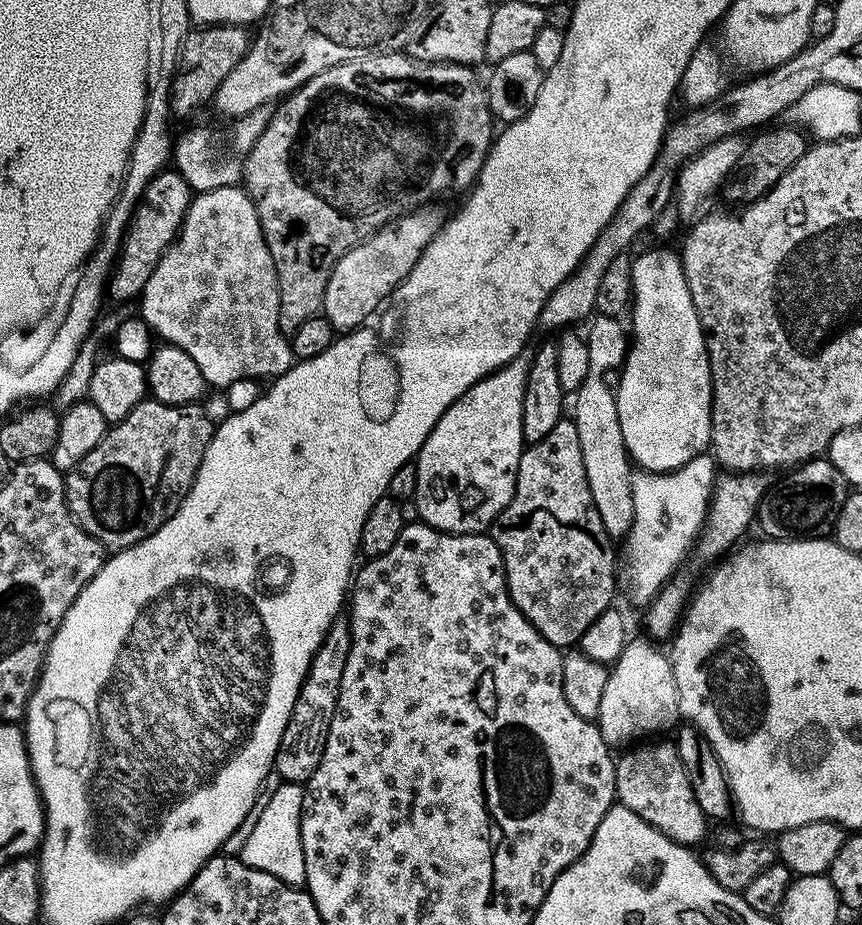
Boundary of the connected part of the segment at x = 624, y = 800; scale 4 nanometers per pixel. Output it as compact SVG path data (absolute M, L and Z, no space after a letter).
M675 743L644 744L616 760L616 799L674 842L696 846L710 824L694 798Z

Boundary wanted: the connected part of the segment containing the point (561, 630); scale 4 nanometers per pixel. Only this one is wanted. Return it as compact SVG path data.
M561 418L558 426L553 426L550 434L546 434L546 438L542 438L542 442L534 442L525 447L518 462L514 494L508 505L492 521L490 535L502 554L506 586L514 606L518 606L518 610L528 619L530 626L534 626L534 630L538 630L538 634L542 634L542 638L546 638L546 642L550 642L554 647L568 650L579 645L582 634L586 634L586 630L590 630L590 626L594 626L596 619L613 607L612 599L616 596L616 550L613 547L615 546L614 540L608 536L606 528L602 524L602 518L599 516L598 510L595 509L594 500L591 498L589 483L586 480L585 465L582 463L581 443L578 442L577 427L572 419Z

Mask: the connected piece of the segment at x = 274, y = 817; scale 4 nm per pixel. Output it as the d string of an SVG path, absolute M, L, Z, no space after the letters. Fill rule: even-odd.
M277 783L272 797L255 813L248 837L238 851L238 859L246 866L262 870L266 874L274 874L282 882L293 886L304 884L306 878L306 858L302 854L302 834L300 833L300 819L302 818L303 784Z

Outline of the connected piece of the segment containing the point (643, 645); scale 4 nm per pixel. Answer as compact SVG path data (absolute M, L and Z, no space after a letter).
M641 636L642 638L634 638L632 637L625 643L623 648L622 654L619 658L613 663L611 670L608 673L608 678L605 687L605 693L602 694L602 701L601 701L601 709L599 710L599 714L596 719L596 725L599 729L600 733L602 734L602 738L609 747L618 748L618 745L624 744L626 742L632 741L634 738L638 738L640 736L644 736L646 734L652 734L654 732L658 732L664 728L670 727L674 720L679 719L679 710L680 710L680 703L678 702L677 698L677 683L674 682L674 674L672 670L671 659L664 653L659 652L657 648L659 648L651 639L647 637Z

